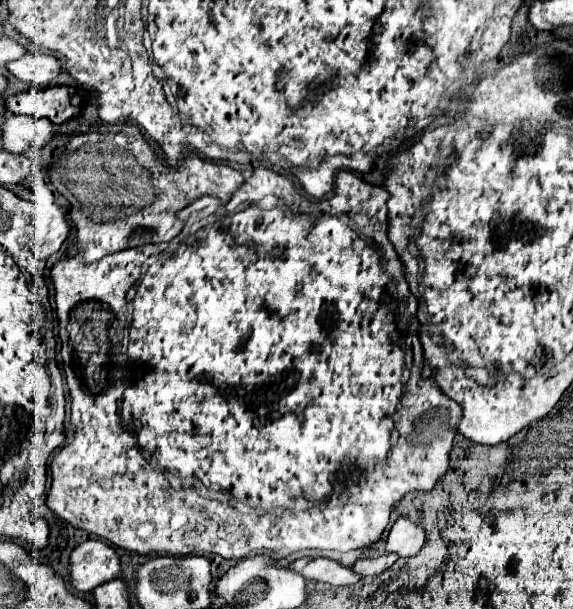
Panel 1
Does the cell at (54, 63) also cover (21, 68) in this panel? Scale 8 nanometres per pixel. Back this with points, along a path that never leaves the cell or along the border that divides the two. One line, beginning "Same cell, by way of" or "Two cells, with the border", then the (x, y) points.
Same cell, by way of (38, 62)

